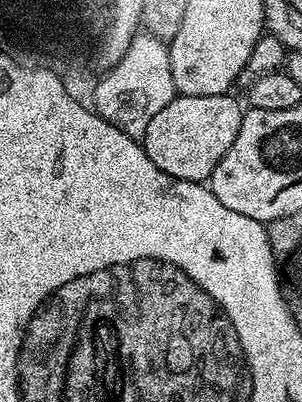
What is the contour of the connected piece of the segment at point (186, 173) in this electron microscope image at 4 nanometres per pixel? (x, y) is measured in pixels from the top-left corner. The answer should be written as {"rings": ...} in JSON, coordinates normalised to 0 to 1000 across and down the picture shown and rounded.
{"rings":[[[656,236],[652,241],[583,239],[483,316],[470,358],[483,386],[550,435],[606,450],[685,453],[709,415],[762,376],[762,356],[788,346],[808,281],[768,236]]]}

